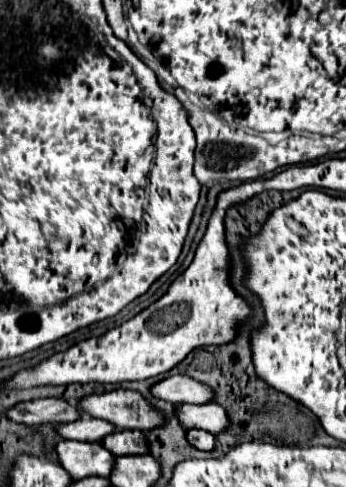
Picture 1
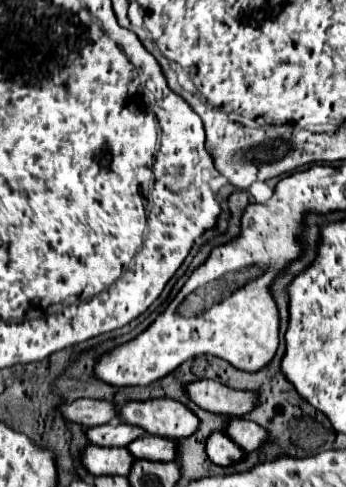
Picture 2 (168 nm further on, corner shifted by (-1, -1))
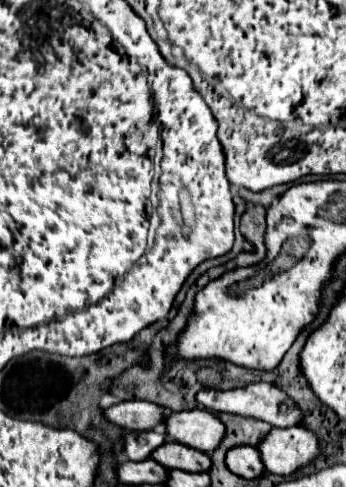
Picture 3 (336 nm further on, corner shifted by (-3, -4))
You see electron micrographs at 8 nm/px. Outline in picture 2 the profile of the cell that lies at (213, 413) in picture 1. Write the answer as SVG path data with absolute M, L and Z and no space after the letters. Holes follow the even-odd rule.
M233 417L233 419L229 421L225 433L227 433L235 443L239 443L247 453L261 449L261 447L267 445L267 441L269 441L267 429L263 429L261 425L257 425L257 423L253 423L253 421L239 419L239 417L237 417L237 419Z

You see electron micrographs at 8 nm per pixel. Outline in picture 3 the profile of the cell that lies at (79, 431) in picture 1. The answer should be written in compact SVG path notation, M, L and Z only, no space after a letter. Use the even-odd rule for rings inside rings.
M157 430L149 432L125 432L123 434L123 452L129 460L147 460L149 454L165 442L165 434Z

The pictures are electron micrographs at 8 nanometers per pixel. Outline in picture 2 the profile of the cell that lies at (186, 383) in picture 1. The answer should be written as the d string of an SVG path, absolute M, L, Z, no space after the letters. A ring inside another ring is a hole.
M211 379L189 383L185 389L193 403L211 413L243 417L259 405L259 397L253 391L235 391Z

